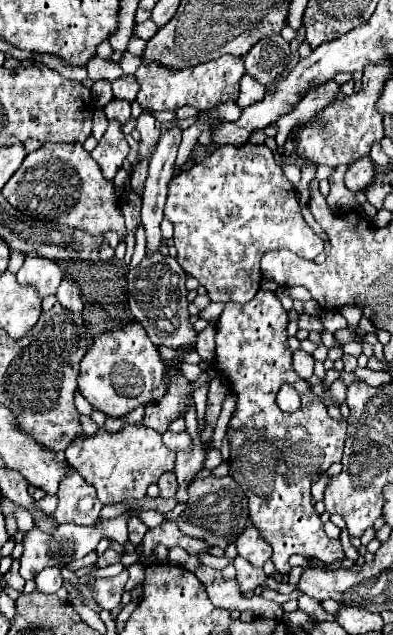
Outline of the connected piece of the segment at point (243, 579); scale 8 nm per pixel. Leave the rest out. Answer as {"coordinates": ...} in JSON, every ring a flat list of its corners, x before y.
{"coordinates":[[235,557,235,569,237,569,237,581,241,585,241,591,255,591,259,585,265,583,265,573,261,567,253,567,249,565,249,561,245,561,243,557]]}

